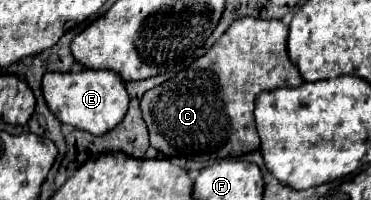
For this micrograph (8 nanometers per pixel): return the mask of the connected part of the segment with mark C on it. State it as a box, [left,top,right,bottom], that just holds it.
[141,16,303,166]

